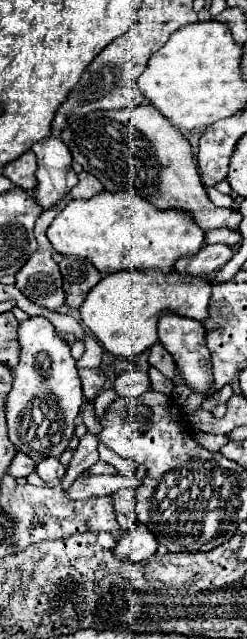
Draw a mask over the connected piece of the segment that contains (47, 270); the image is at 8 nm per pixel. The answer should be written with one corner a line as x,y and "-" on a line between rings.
52,206
48,210
44,210
38,220
36,220
36,226
34,226
34,236
38,240
38,250
36,254
20,268
20,272
16,274
16,288
28,298
32,300
34,304
40,304
48,310
58,310
60,306
64,306
64,290
62,290
62,276
60,276
60,270
58,270
58,264
52,260
52,244
50,240
46,238
46,228
50,226
50,222
60,214
60,206

